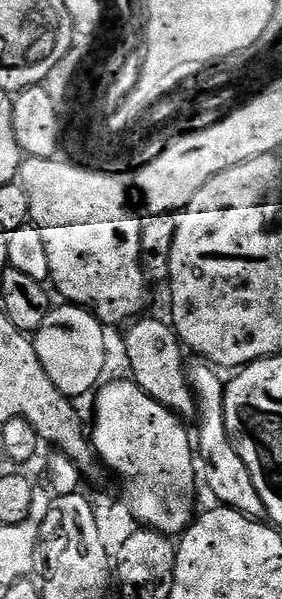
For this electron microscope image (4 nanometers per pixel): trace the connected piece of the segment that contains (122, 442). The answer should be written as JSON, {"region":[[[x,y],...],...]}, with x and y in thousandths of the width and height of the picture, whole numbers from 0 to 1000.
{"region":[[[479,636],[379,638],[340,653],[344,679],[330,684],[323,736],[340,763],[355,770],[362,765],[408,790],[457,798],[457,818],[472,825],[521,823],[525,805],[543,805],[543,866],[521,871],[525,883],[603,895],[638,895],[667,885],[670,873],[691,863],[684,816],[699,811],[699,798],[706,805],[706,791],[702,786],[699,791],[684,786],[688,733],[656,720],[663,711],[642,698],[543,666],[507,648],[486,644]]]}

